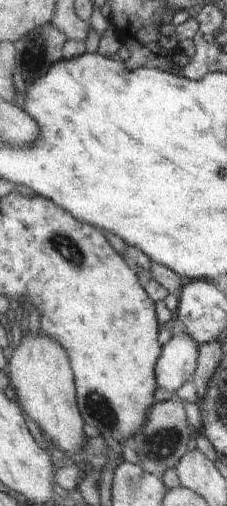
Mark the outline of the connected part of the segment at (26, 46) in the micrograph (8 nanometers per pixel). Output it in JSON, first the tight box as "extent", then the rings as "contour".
{"extent":[17,22,68,83],"contour":[[[50,22],[18,40],[17,63],[26,83],[47,73],[54,64],[64,60],[64,47],[68,39],[68,34]]]}

